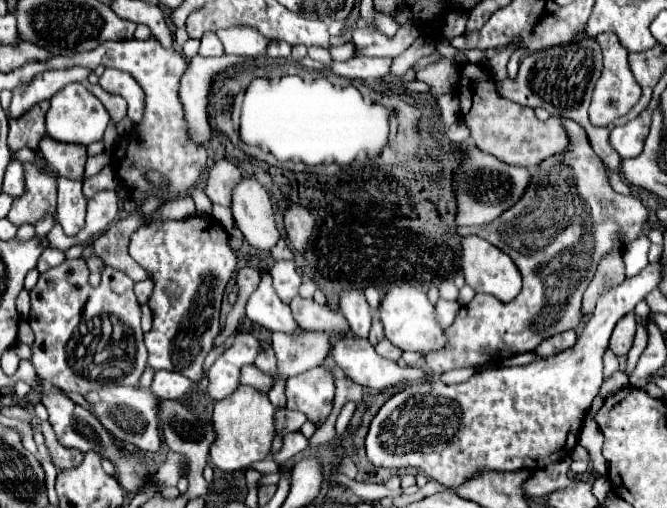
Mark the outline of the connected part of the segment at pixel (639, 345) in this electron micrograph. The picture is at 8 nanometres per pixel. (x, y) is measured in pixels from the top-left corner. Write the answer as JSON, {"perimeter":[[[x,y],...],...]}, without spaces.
{"perimeter":[[[638,323],[638,325],[636,325],[636,335],[634,335],[634,341],[632,341],[632,349],[630,349],[630,353],[628,353],[628,369],[626,369],[626,373],[632,373],[632,369],[636,367],[636,361],[638,361],[638,357],[642,355],[642,351],[646,349],[646,343],[648,343],[646,325]]]}

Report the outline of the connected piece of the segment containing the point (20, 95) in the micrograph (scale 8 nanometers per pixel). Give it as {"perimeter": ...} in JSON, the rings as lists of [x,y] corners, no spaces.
{"perimeter":[[[82,67],[52,69],[52,71],[46,71],[46,73],[40,73],[38,77],[34,77],[34,81],[14,89],[12,105],[8,109],[8,119],[22,117],[34,105],[38,105],[42,101],[48,101],[54,93],[58,93],[58,89],[66,87],[68,83],[74,83],[74,81],[84,83],[88,73],[90,73],[90,69],[82,69]]]}

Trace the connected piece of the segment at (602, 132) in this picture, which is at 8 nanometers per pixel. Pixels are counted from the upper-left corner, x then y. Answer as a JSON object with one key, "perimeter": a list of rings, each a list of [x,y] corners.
{"perimeter":[[[584,37],[554,49],[542,49],[538,53],[528,53],[520,61],[520,71],[516,79],[504,79],[496,81],[498,93],[502,97],[512,99],[524,107],[530,109],[546,109],[550,115],[562,115],[566,119],[572,119],[580,123],[586,133],[588,141],[594,147],[595,153],[611,169],[619,171],[620,156],[608,145],[608,135],[613,129],[613,123],[606,127],[597,127],[590,123],[588,119],[588,107],[590,107],[590,95],[594,91],[594,85],[598,81],[598,73],[602,73],[602,49],[592,37]]]}

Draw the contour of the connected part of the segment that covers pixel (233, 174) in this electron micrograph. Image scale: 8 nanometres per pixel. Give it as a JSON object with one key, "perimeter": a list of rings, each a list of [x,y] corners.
{"perimeter":[[[222,159],[218,163],[212,165],[210,169],[210,177],[208,177],[208,183],[206,183],[206,195],[214,201],[214,203],[220,203],[220,205],[226,205],[230,207],[232,205],[232,191],[234,191],[234,185],[238,185],[238,181],[242,179],[242,173],[240,169]]]}

